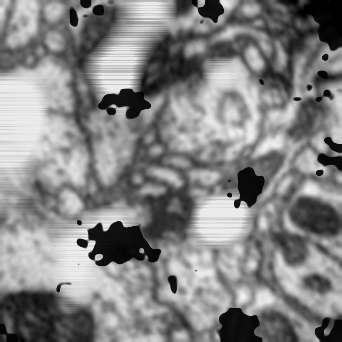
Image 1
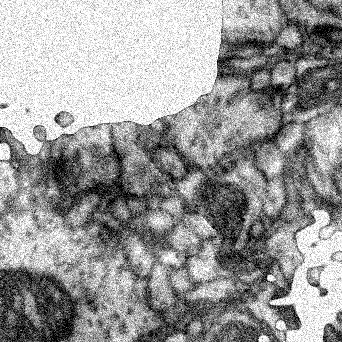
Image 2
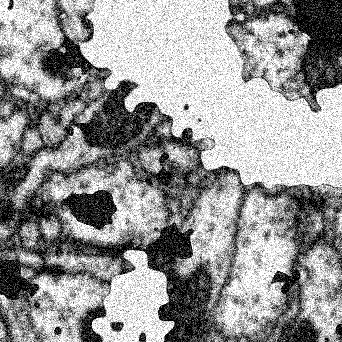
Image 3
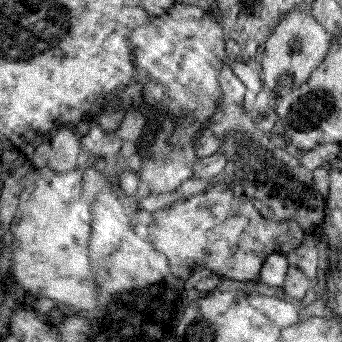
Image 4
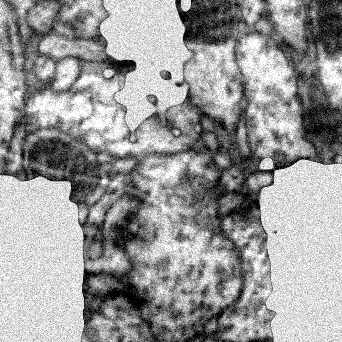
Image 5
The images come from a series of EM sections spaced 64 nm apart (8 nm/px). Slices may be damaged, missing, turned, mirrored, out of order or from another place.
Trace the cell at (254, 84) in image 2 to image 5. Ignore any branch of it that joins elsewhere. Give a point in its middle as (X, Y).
(68, 69)

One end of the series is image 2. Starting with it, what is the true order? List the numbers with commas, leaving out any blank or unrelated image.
2, 3, 1, 4, 5

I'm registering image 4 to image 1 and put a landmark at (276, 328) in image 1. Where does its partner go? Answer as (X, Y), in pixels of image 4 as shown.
(253, 10)

